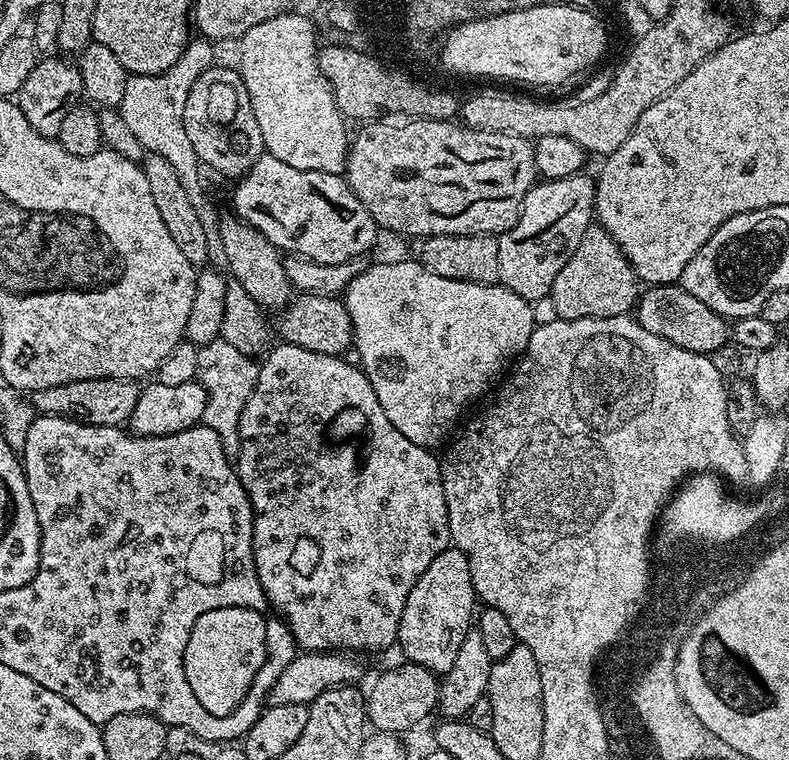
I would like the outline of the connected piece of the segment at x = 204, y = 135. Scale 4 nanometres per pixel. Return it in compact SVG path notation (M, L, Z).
M213 66L205 70L201 77L190 89L186 101L184 128L190 144L194 146L194 153L201 165L213 168L224 176L239 178L244 176L258 162L260 156L265 155L262 129L255 117L254 106L251 105L250 94L244 85L243 78L235 67L220 68Z

